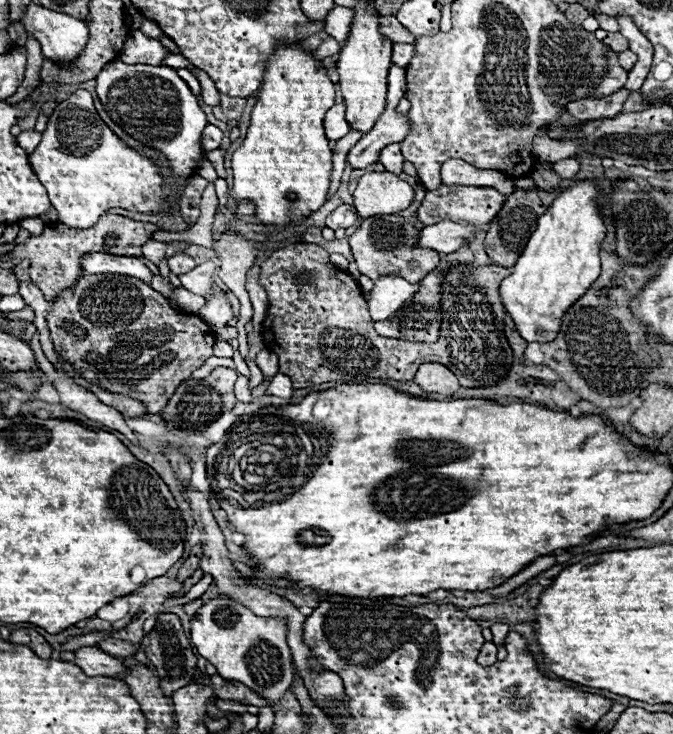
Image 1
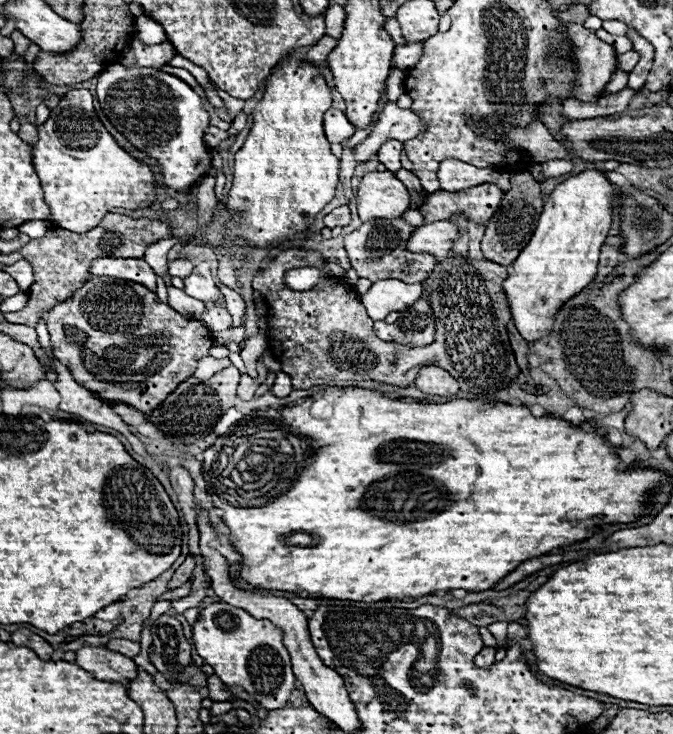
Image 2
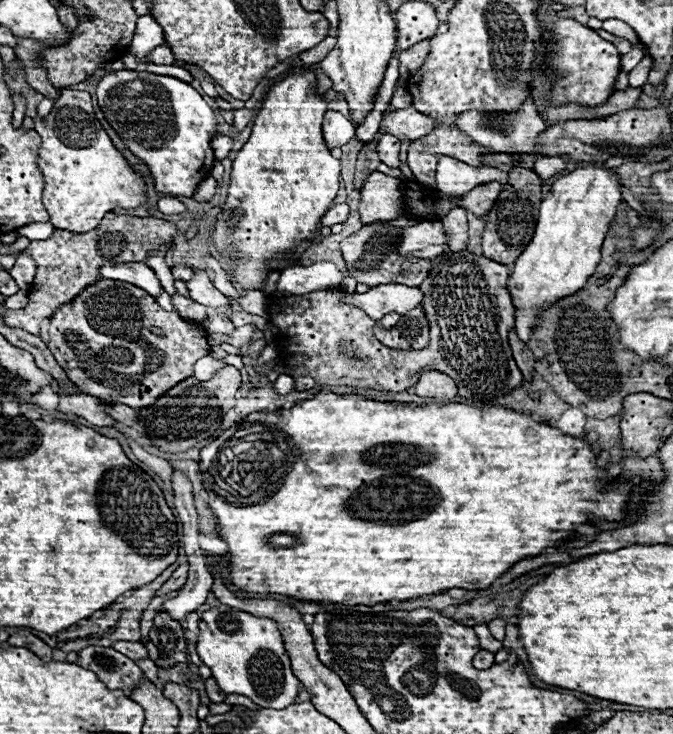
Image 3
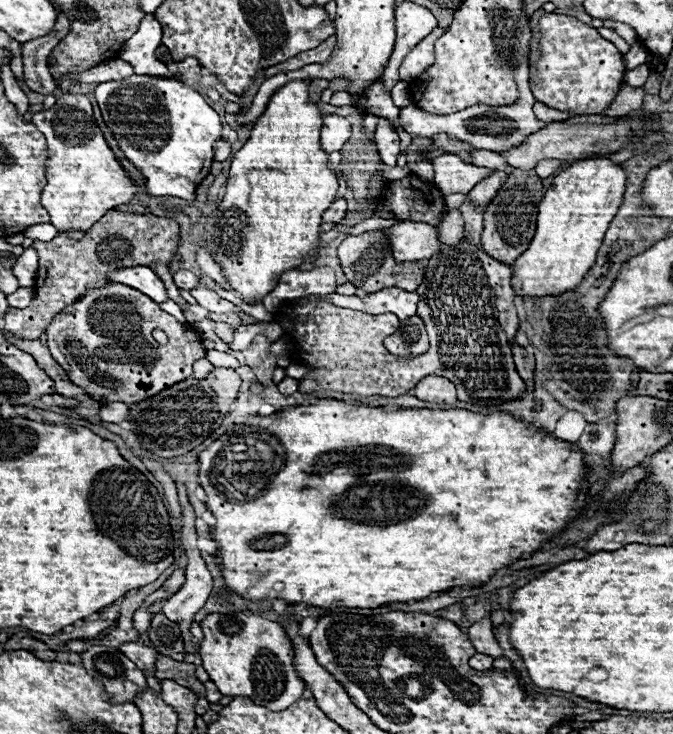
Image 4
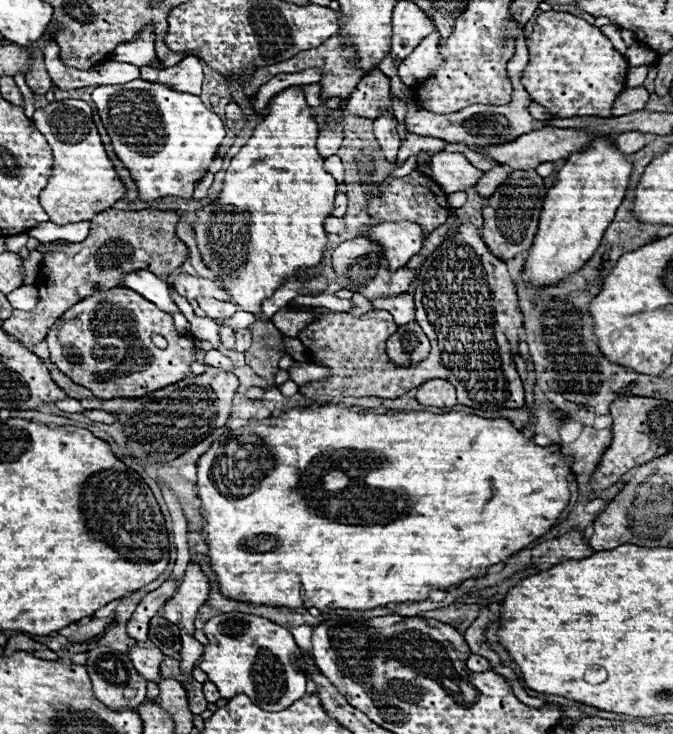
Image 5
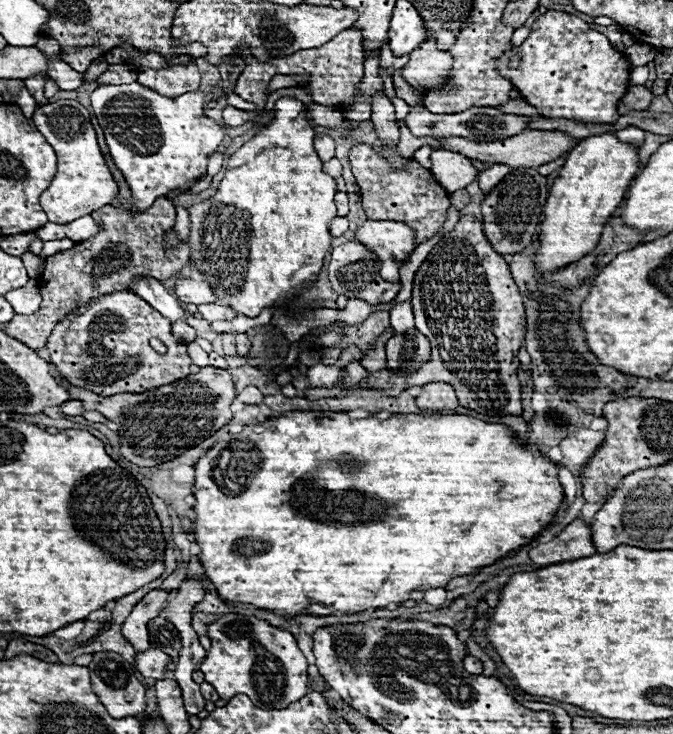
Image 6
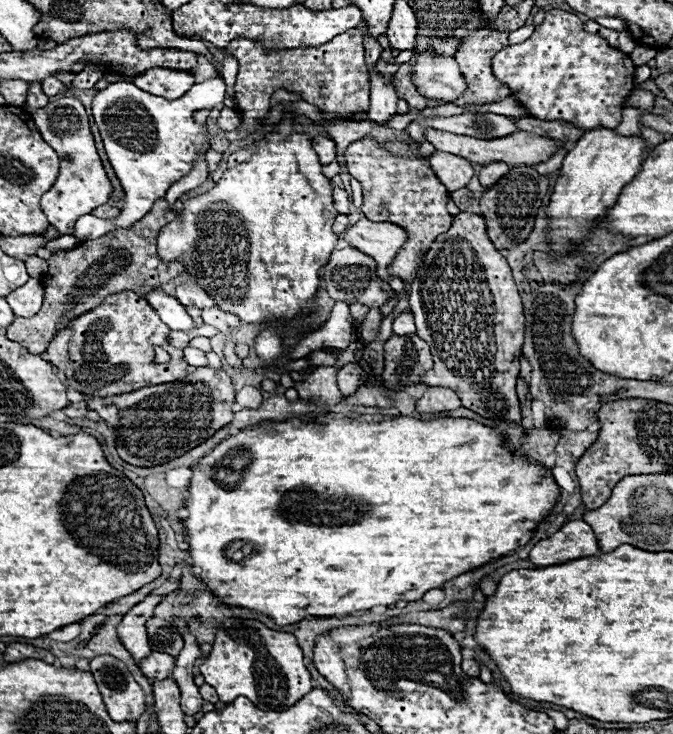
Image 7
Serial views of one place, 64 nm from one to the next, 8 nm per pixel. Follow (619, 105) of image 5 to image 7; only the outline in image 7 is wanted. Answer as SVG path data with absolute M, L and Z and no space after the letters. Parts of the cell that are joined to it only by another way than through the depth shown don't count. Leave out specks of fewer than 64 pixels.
M636 86L636 88L630 92L630 96L626 98L624 106L634 106L634 108L638 108L638 110L650 112L652 106L654 106L654 98L656 98L656 96L654 96L652 92L642 90L640 86Z

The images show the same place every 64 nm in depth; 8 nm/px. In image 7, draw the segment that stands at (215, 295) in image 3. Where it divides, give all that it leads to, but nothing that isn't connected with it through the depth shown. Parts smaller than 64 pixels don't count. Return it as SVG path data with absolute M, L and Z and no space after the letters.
M218 306L204 308L202 310L202 318L204 318L206 324L216 326L220 332L230 332L230 330L234 330L234 328L240 326L240 318L238 316L234 316L230 312L224 312Z

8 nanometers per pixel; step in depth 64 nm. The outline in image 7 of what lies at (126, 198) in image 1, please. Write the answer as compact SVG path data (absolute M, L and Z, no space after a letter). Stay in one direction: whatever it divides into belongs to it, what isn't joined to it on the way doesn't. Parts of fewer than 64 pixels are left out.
M60 98L56 102L50 102L44 108L38 108L32 114L36 128L40 130L42 138L56 150L60 156L60 174L54 182L54 186L42 196L42 210L48 216L48 222L60 232L70 234L74 228L74 222L82 214L90 214L94 208L108 202L112 194L110 178L106 176L106 170L102 166L102 160L94 146L94 136L88 126L88 114L80 100L76 98Z

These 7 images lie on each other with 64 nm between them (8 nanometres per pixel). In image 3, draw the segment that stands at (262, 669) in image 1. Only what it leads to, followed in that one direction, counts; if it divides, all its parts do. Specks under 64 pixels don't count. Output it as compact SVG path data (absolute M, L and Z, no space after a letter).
M214 606L206 610L198 622L196 652L204 664L210 666L212 676L226 694L242 694L252 698L254 704L274 710L290 706L298 694L300 682L290 670L282 634L278 626L266 618L256 618L230 606Z

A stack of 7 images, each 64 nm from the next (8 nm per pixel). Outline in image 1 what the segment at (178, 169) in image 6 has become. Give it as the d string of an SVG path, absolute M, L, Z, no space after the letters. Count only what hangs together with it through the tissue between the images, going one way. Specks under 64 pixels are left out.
M112 60L96 76L96 92L106 112L120 128L124 128L142 144L166 154L174 178L186 182L190 176L196 174L198 162L202 160L200 138L204 128L208 126L208 120L198 104L198 98L176 74L176 68L124 64L122 60Z

